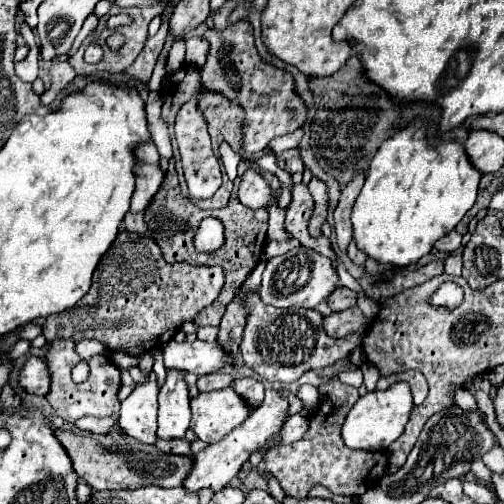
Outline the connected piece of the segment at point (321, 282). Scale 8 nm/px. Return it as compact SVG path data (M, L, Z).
M301 245L291 249L285 255L273 257L267 261L265 271L263 271L263 281L259 287L259 297L263 303L273 305L273 307L315 307L321 301L325 301L331 291L337 287L337 273L331 269L331 261L327 257L315 253L313 249L303 249Z

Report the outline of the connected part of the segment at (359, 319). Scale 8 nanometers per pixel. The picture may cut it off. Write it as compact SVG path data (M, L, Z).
M349 307L341 313L333 313L323 319L323 329L329 337L345 337L349 333L363 333L367 329L367 319L359 307Z

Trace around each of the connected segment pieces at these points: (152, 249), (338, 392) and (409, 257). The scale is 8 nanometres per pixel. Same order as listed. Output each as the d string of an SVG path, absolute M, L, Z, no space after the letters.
M119 231L113 245L101 257L89 293L77 301L75 307L47 317L43 335L53 339L97 339L111 351L123 351L139 357L143 351L165 345L181 329L185 321L211 305L221 287L225 275L221 267L191 267L187 263L169 265L155 241L145 235Z
M331 377L329 383L319 387L321 407L311 417L309 431L289 445L279 445L263 455L263 461L257 465L259 475L273 475L283 491L295 499L305 499L307 491L313 485L323 485L337 495L361 497L369 487L373 487L385 473L387 453L383 451L353 451L347 449L341 439L341 425L345 421L347 409L359 399L355 387L343 385L339 377Z
M417 121L403 131L397 131L393 137L383 141L379 153L371 159L371 165L365 175L365 185L353 205L351 225L353 225L353 241L359 251L367 257L375 259L383 265L407 267L425 257L433 245L445 237L455 225L463 219L463 215L473 207L477 199L479 173L467 165L467 157L463 157L463 145L457 141L451 143L431 143L425 139L427 127Z

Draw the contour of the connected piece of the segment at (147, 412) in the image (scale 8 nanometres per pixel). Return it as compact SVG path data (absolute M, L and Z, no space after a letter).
M155 373L149 375L149 381L135 387L135 391L121 401L121 419L119 427L125 435L133 437L139 443L155 445L155 413L157 413L157 383Z

